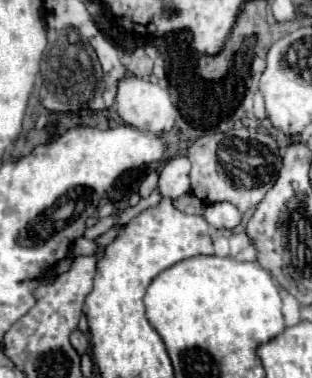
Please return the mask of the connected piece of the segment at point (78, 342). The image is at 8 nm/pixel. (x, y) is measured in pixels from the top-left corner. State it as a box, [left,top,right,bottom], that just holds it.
[71,329,89,355]

